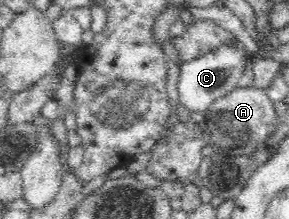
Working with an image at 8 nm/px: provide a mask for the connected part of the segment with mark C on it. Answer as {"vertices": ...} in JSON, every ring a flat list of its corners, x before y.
{"vertices":[[223,46,210,54,181,63,177,83,177,107,183,107,189,113,207,114,215,100,229,95,238,86,245,62,231,48]]}

